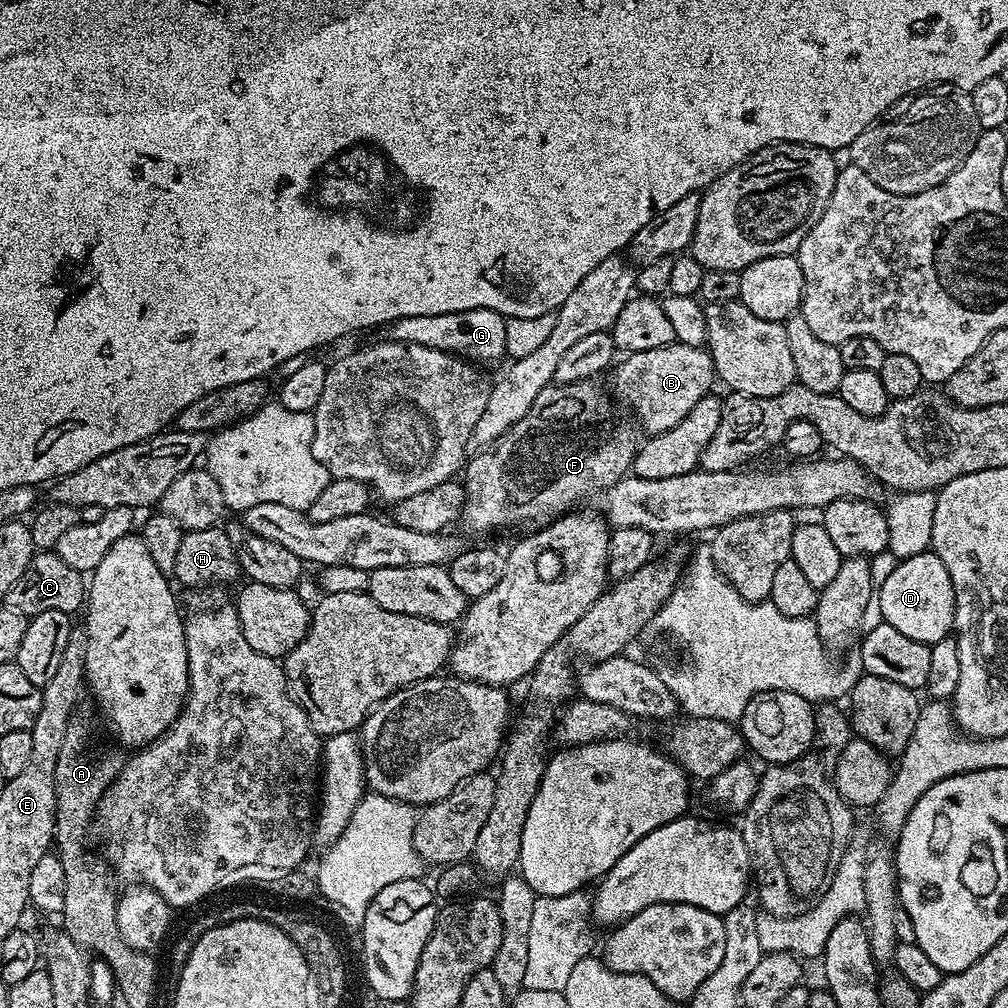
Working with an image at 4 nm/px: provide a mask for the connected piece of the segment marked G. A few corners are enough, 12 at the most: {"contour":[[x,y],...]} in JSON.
{"contour":[[485,308],[392,321],[391,339],[469,362],[505,359],[506,319]]}

